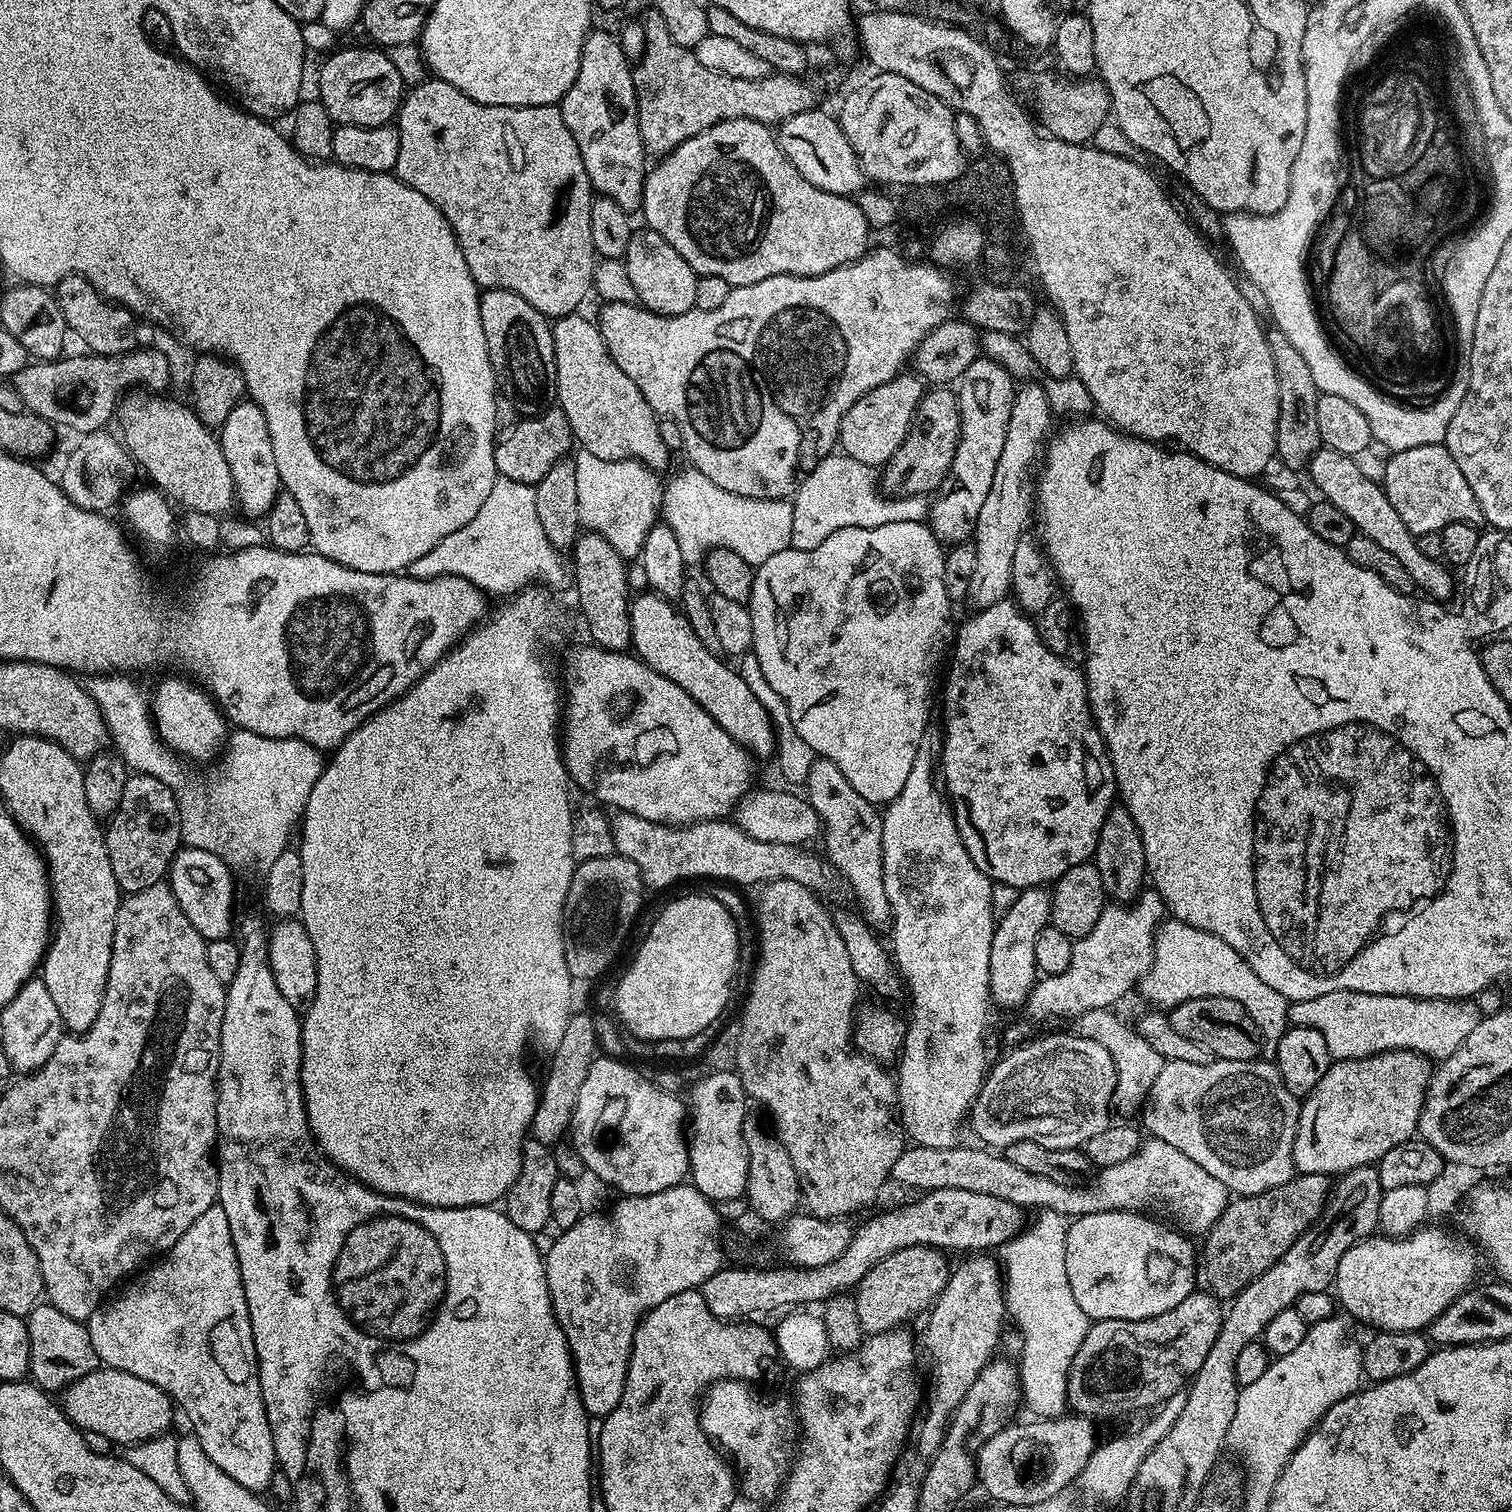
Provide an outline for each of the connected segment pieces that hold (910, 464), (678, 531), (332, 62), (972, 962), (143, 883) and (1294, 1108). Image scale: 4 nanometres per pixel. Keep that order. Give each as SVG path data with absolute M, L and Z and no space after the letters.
M936 386L925 391L916 411L916 417L912 419L908 437L887 464L883 465L883 491L895 494L897 497L927 497L935 493L954 462L954 450L958 450L959 437L960 401L957 393L948 386Z
M691 466L664 484L662 520L678 538L685 565L699 565L714 548L725 548L750 565L766 562L770 554L786 550L791 542L792 505L787 499L755 500L719 488Z
M376 46L368 48L344 48L341 52L333 51L328 61L320 68L320 93L318 99L326 106L330 118L336 124L353 124L354 126L382 126L393 123L399 113L400 102L406 95L404 79L398 74L391 55Z
M929 726L925 732L922 742L918 746L918 754L914 754L914 767L910 770L909 776L906 777L906 783L902 786L902 794L898 794L898 798L894 798L891 802L883 809L882 815L884 821L882 822L882 870L884 871L884 881L886 882L886 898L890 902L892 907L892 919L890 929L892 928L892 944L890 940L890 951L892 958L896 962L896 967L906 985L907 995L912 995L912 1016L913 1020L910 1019L906 1024L906 1031L904 1033L904 1046L900 1049L898 1057L898 1063L894 1068L894 1075L896 1077L896 1103L898 1105L898 1119L906 1133L907 1139L912 1144L921 1144L922 1146L930 1146L931 1148L954 1148L957 1147L958 1141L956 1140L960 1136L960 1123L965 1123L966 1117L969 1115L970 1109L974 1101L976 1101L976 1095L980 1092L980 1088L984 1085L984 1077L988 1075L990 1071L990 1059L984 1053L984 1048L980 1043L984 1040L984 1031L988 1028L988 1008L992 1004L992 991L988 983L990 982L990 946L992 945L992 929L994 927L994 915L992 912L992 900L991 890L993 881L988 879L986 874L982 874L982 870L978 870L978 866L974 866L974 858L970 858L970 854L966 850L966 846L962 842L962 838L958 834L958 826L956 825L956 815L952 812L952 801L942 783L941 777L938 775L938 765L940 763L940 750L942 747L942 732L939 727Z
M150 774L129 775L126 786L122 786L122 802L118 802L118 810L112 812L104 828L104 841L110 854L110 870L114 870L121 893L146 890L146 886L161 883L182 847L176 793L166 782L150 778Z
M1214 1058L1209 1064L1191 1064L1190 1062L1169 1060L1162 1066L1158 1078L1154 1078L1154 1086L1150 1086L1150 1094L1142 1109L1142 1117L1144 1116L1142 1128L1149 1137L1162 1142L1170 1142L1170 1146L1174 1146L1174 1150L1182 1150L1182 1154L1186 1154L1186 1158L1198 1162L1198 1166L1202 1166L1202 1170L1206 1170L1206 1174L1214 1174L1214 1178L1218 1178L1218 1182L1222 1182L1222 1186L1226 1186L1229 1193L1235 1194L1237 1197L1260 1195L1270 1188L1290 1182L1293 1178L1292 1139L1296 1137L1300 1105L1301 1101L1298 1097L1290 1094L1290 1090L1286 1090L1279 1072L1276 1071L1275 1063L1268 1061L1267 1064L1264 1058L1255 1060L1218 1060Z

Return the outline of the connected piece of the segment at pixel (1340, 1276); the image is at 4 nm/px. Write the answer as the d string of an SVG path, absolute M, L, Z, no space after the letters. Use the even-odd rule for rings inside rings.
M1421 1226L1408 1236L1397 1238L1383 1234L1373 1234L1366 1240L1359 1240L1338 1262L1334 1281L1334 1296L1356 1320L1369 1324L1372 1330L1381 1332L1418 1332L1429 1324L1454 1302L1463 1292L1473 1287L1476 1276L1476 1256L1478 1252L1471 1243L1463 1239L1455 1240L1444 1228Z

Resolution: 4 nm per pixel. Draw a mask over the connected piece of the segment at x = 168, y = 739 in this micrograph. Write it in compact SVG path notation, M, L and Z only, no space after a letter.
M176 676L162 681L157 686L156 693L154 691L151 693L150 707L156 733L164 741L165 748L181 757L215 761L218 753L225 747L230 725L224 719L224 713L216 707L216 701L203 688L197 686L191 679Z

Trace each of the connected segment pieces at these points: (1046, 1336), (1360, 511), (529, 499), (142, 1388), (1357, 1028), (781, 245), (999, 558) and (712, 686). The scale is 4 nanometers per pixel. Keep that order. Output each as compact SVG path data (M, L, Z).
M1043 1210L1035 1216L1033 1224L1031 1221L1003 1245L1004 1303L1011 1323L1018 1324L1024 1335L1024 1357L1018 1360L1023 1403L1033 1417L1061 1417L1068 1408L1068 1371L1090 1321L1082 1306L1074 1302L1074 1290L1066 1278L1065 1217Z
M1322 446L1312 455L1306 472L1307 475L1312 475L1312 480L1320 491L1319 495L1334 506L1338 506L1338 510L1342 510L1342 514L1350 518L1359 535L1378 542L1378 546L1390 550L1390 554L1394 554L1394 558L1398 558L1398 562L1406 566L1406 574L1410 574L1417 589L1421 588L1424 591L1421 593L1427 594L1437 602L1448 602L1452 596L1452 576L1447 572L1449 569L1440 560L1426 558L1426 554L1418 550L1416 537L1408 529L1406 522L1398 518L1398 510L1390 506L1390 498L1386 498L1383 487L1377 481L1375 484L1356 464L1359 463L1353 457L1338 454Z
M498 478L494 486L490 486L490 495L482 507L462 530L454 530L454 534L446 534L442 542L430 550L430 554L422 554L406 569L407 575L419 580L433 580L443 576L466 578L474 587L485 594L494 592L500 598L508 598L527 589L535 580L541 580L549 589L568 588L574 584L569 565L561 553L546 538L538 523L538 510L534 503L535 487L531 484L514 482Z
M98 1366L90 1374L78 1378L63 1389L62 1407L68 1420L84 1432L94 1431L112 1441L113 1445L131 1446L167 1433L176 1415L170 1396L146 1378L134 1378L126 1370Z
M1175 918L1165 919L1156 929L1150 970L1146 970L1140 979L1138 992L1152 1003L1149 1005L1160 1010L1177 1008L1182 1002L1190 1002L1194 998L1234 998L1238 1006L1250 1014L1254 1026L1267 1043L1269 1040L1269 1045L1275 1046L1279 1042L1288 1023L1295 1027L1314 1028L1326 1039L1327 1049L1335 1061L1410 1050L1427 1056L1429 1061L1439 1062L1454 1054L1454 1050L1466 1042L1470 1030L1474 1030L1482 1018L1478 1005L1471 999L1439 1000L1335 991L1290 1004L1285 996L1278 994L1278 990L1266 986L1266 982L1250 970L1246 958L1242 958L1234 946Z
M746 118L723 120L694 138L686 138L667 156L657 159L644 177L642 213L651 231L662 234L697 276L726 278L733 288L775 276L817 276L855 264L869 251L870 229L866 214L855 199L810 186L786 158L777 133L762 122Z
M1021 383L1016 390L1010 426L1006 430L1006 446L1002 446L1002 458L998 458L998 466L994 470L994 483L990 485L990 494L986 494L986 502L978 513L974 533L974 575L967 595L967 599L973 600L976 606L998 602L1012 591L1014 549L1026 535L1027 528L1024 527L1030 524L1034 512L1034 473L1042 460L1042 446L1047 445L1053 431L1052 422L1054 415L1043 383Z
M644 590L641 596L631 597L628 621L632 627L630 648L641 662L662 674L662 678L670 678L670 682L682 686L682 690L686 690L686 694L690 694L690 698L694 698L694 702L698 702L698 706L702 706L702 710L706 710L706 714L753 757L771 757L775 753L776 732L770 714L758 698L754 698L739 671L735 667L727 668L716 657L717 653L697 638L683 611L673 601Z

